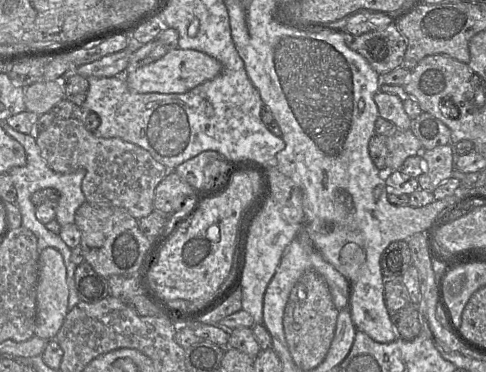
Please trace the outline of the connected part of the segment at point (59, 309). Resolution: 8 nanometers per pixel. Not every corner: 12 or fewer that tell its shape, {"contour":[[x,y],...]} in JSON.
{"contour":[[57,249],[39,254],[34,335],[55,339],[69,312]]}

